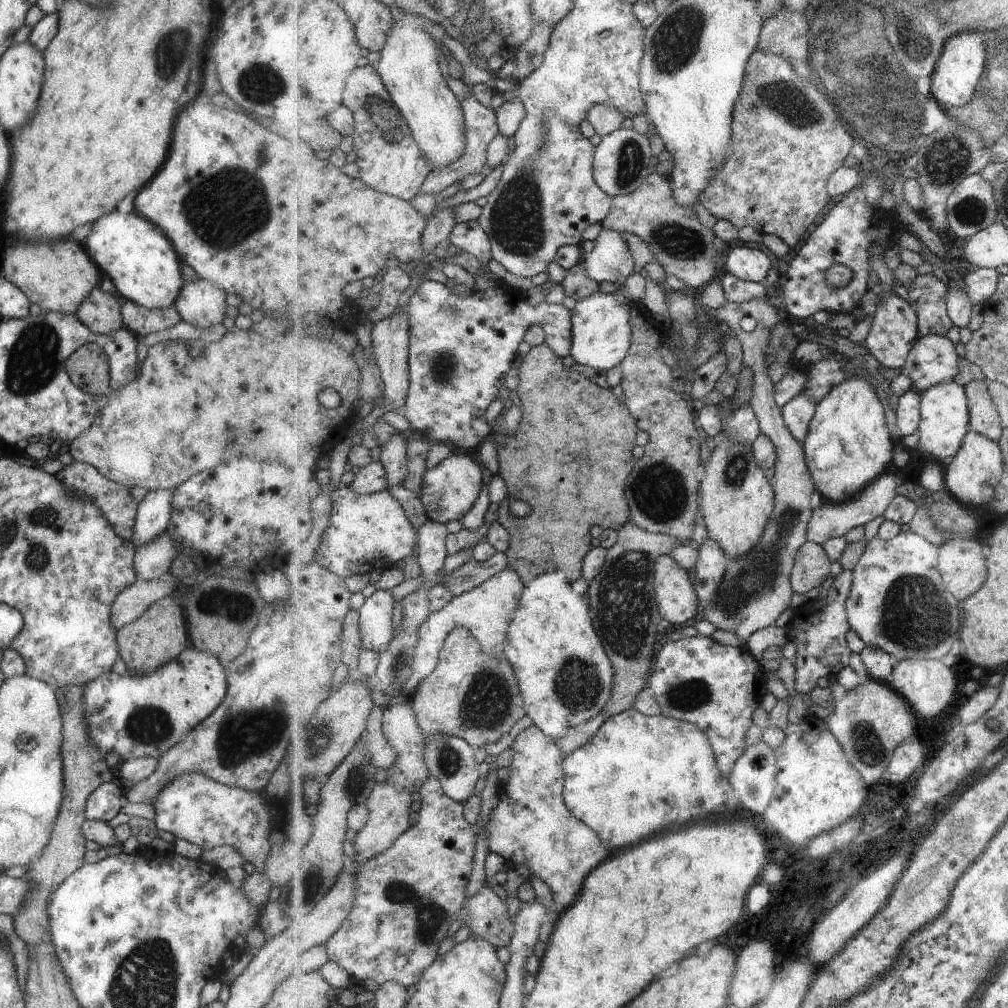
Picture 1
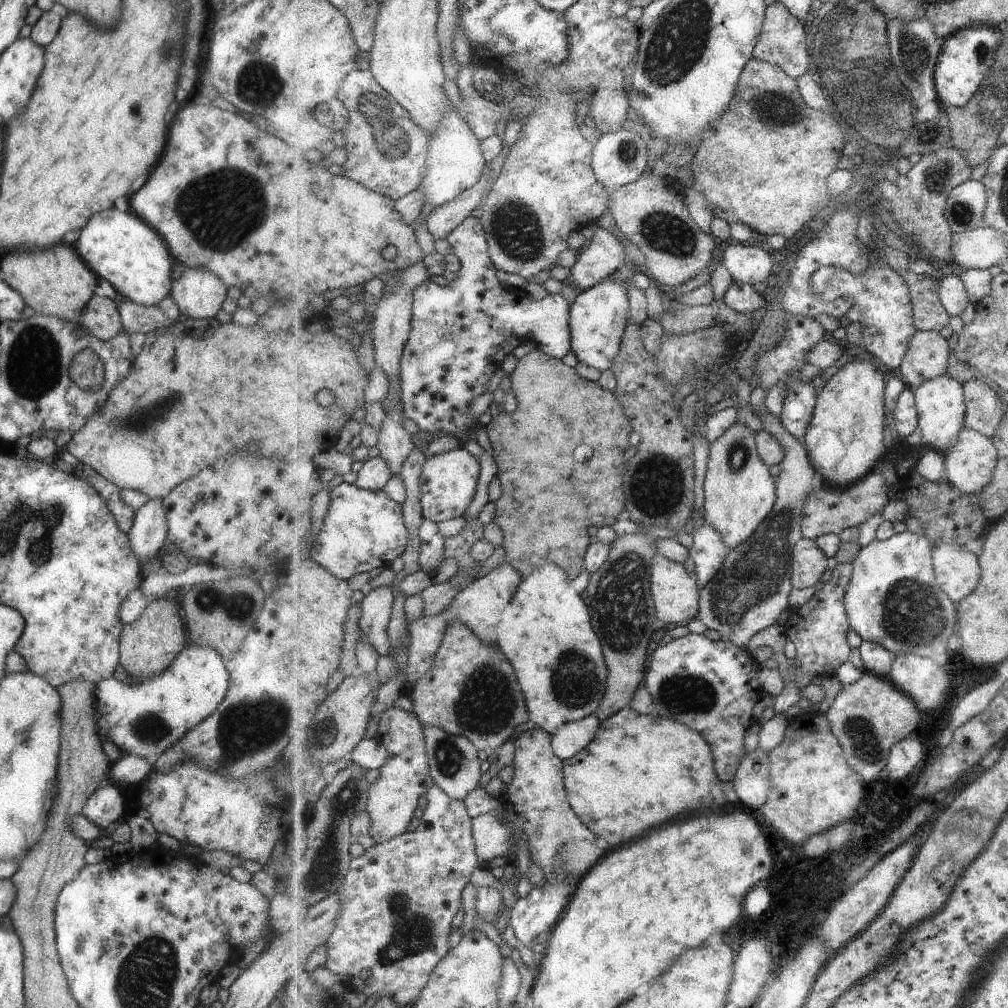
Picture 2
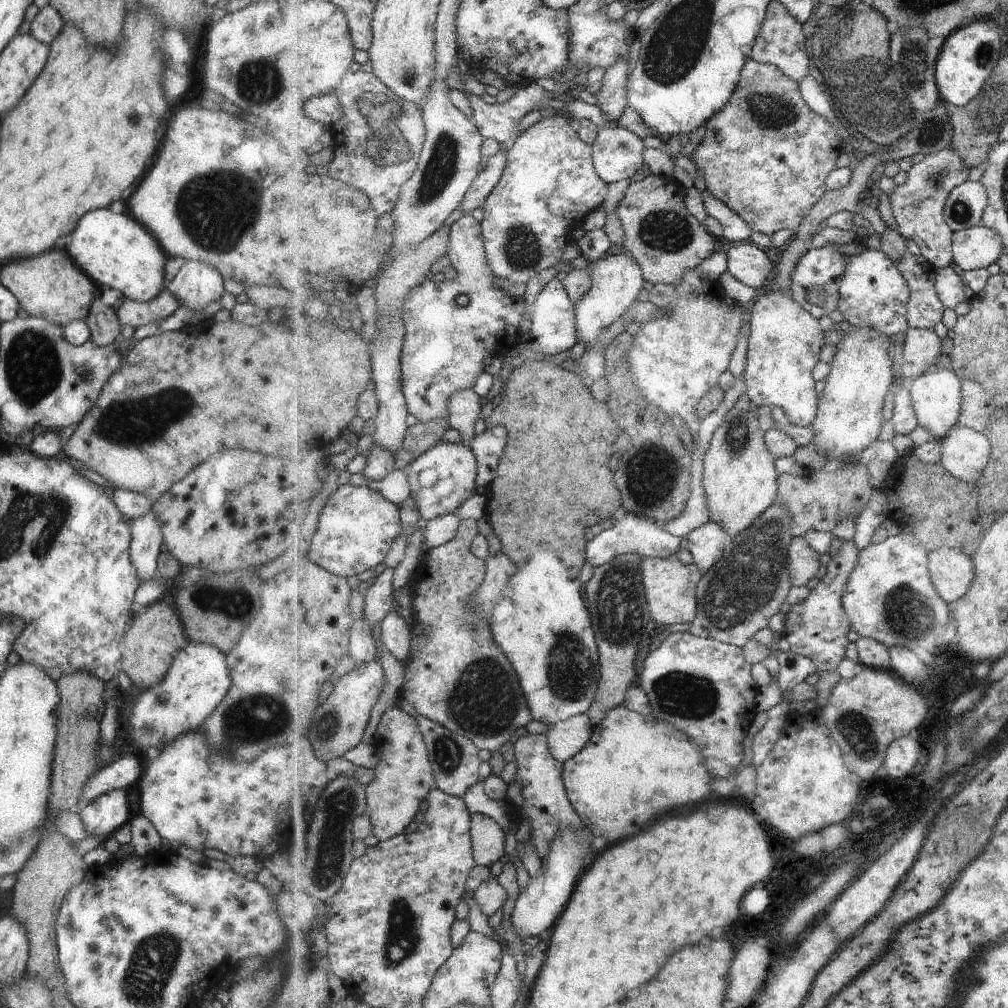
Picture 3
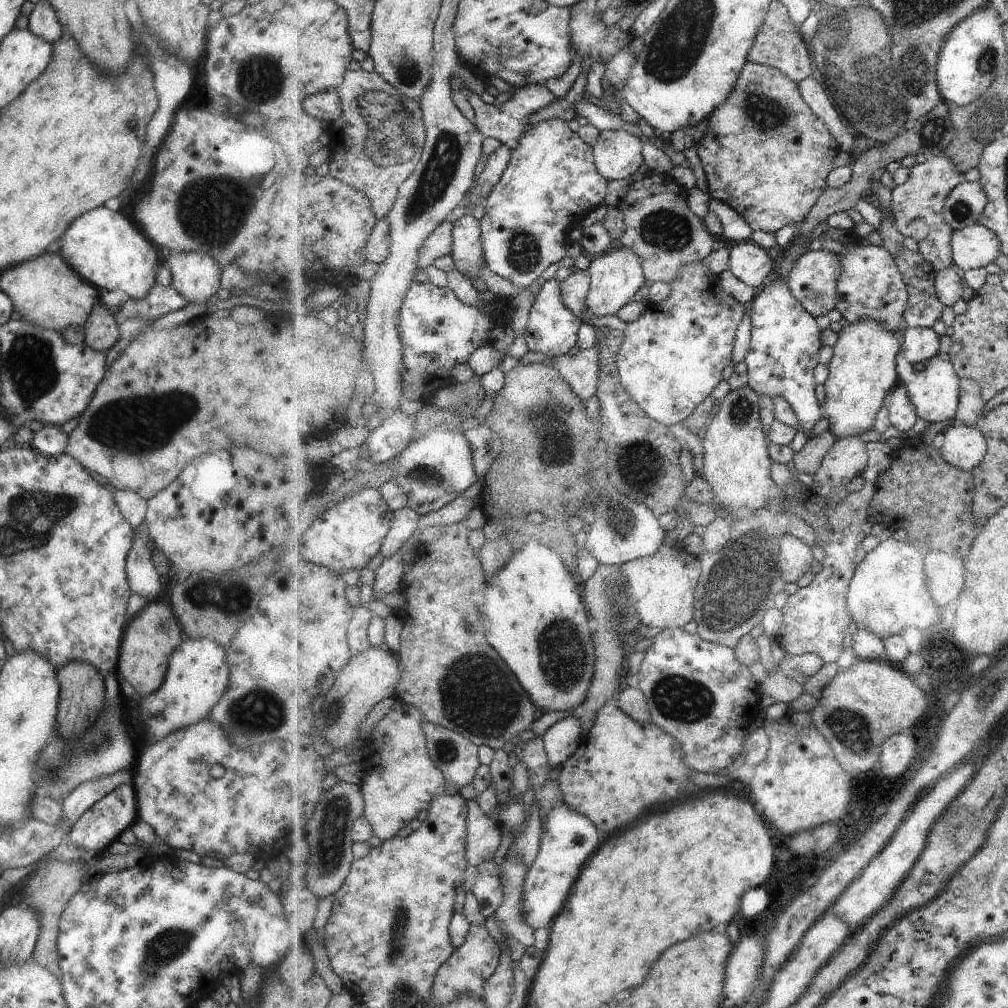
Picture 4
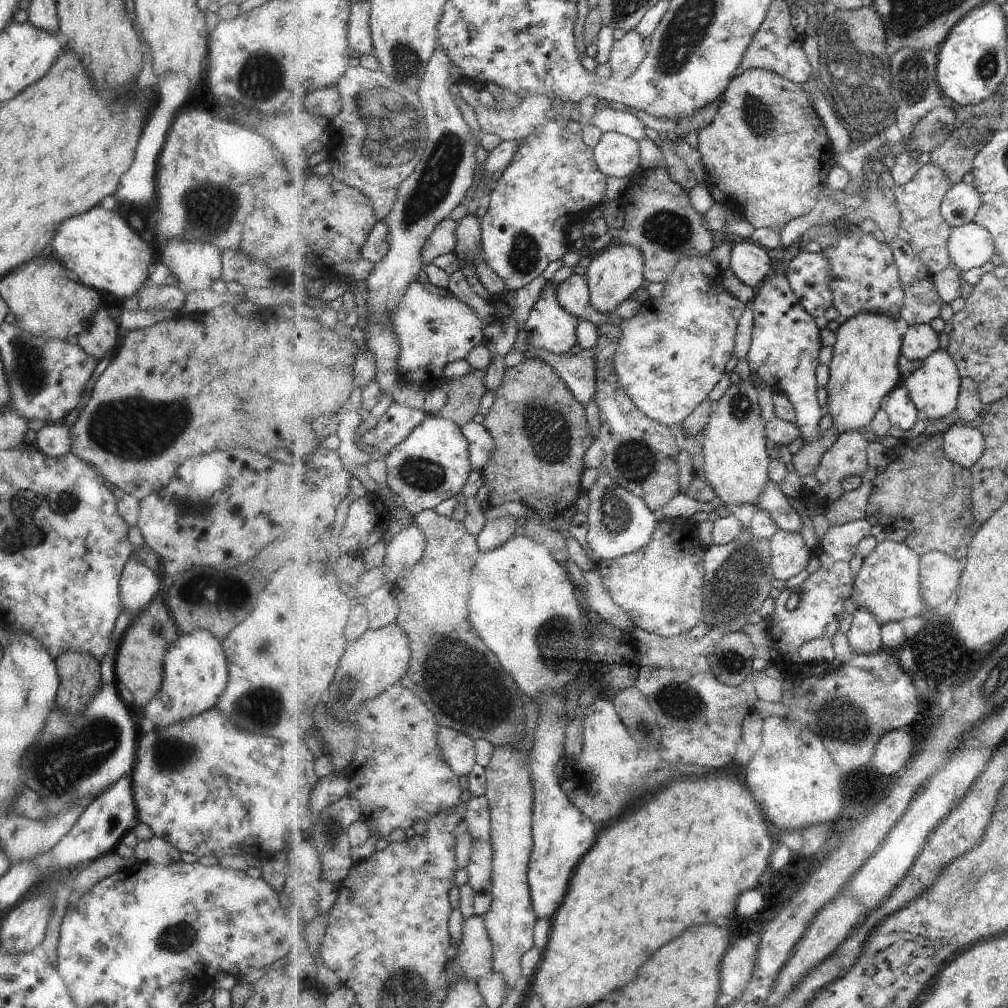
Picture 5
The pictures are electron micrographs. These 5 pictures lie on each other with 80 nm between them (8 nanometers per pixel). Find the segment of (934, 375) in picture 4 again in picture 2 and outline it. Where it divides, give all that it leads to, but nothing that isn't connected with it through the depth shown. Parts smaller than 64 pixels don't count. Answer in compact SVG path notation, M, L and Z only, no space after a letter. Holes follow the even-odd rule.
M948 375L925 380L921 386L911 387L915 394L919 413L919 430L923 436L923 446L944 454L963 430L967 412L964 384Z

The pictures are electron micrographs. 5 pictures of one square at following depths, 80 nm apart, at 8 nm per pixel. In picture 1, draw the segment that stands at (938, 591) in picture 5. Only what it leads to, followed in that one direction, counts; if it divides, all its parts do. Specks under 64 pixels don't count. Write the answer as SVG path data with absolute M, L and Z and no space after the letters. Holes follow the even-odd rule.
M955 539L940 547L938 569L958 600L967 600L987 582L987 558L977 540Z

